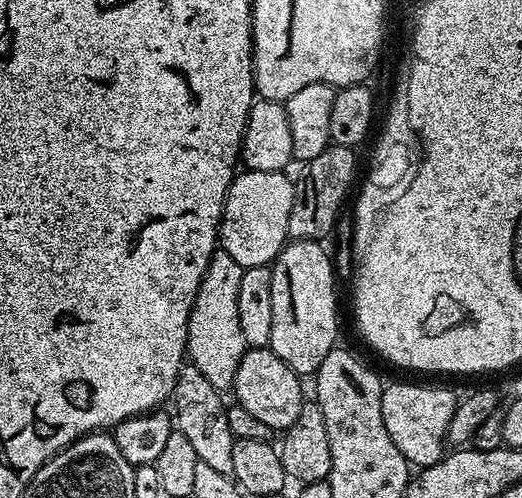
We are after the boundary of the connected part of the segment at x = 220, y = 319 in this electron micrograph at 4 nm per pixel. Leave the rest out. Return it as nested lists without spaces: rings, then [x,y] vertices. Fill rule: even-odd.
[[[214,250],[197,289],[193,307],[188,310],[189,323],[185,333],[188,361],[220,392],[232,391],[239,360],[247,349],[239,328],[239,280],[242,269],[242,266],[235,264],[233,257],[227,256],[225,250]]]

